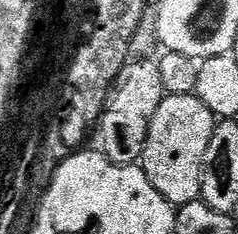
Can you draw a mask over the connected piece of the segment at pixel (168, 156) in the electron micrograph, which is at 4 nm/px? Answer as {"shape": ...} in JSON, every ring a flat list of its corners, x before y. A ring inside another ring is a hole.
{"shape":[[195,94,166,96,162,104,158,104,158,112,154,112,150,120,150,132,146,136,142,169,146,172,150,184,154,184,158,192,162,192,170,205,179,208,200,198,202,160,206,160,206,148,210,144,210,136,214,136,217,121,216,115,212,114,210,108,206,108,206,104,202,104,202,100]]}

